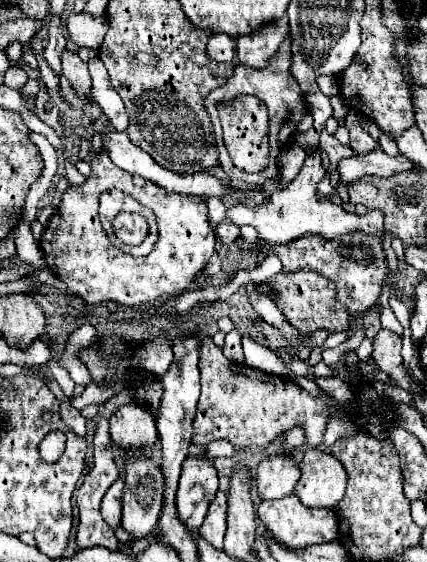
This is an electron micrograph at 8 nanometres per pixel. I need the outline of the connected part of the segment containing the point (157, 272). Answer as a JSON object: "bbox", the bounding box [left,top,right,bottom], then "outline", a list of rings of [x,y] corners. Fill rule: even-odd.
{"bbox":[40,150,216,306],"outline":[[[104,150],[90,164],[92,176],[82,186],[70,186],[64,192],[62,203],[42,233],[40,248],[48,268],[68,286],[70,292],[92,305],[116,302],[124,306],[142,306],[156,302],[158,298],[180,296],[208,264],[216,246],[216,234],[208,222],[206,200],[200,196],[168,192],[142,176],[124,172],[112,164]],[[110,188],[118,188],[132,198],[138,198],[140,204],[152,206],[160,232],[152,254],[134,258],[110,244],[98,218],[98,196]],[[58,252],[64,252],[64,256],[58,256]]]}

